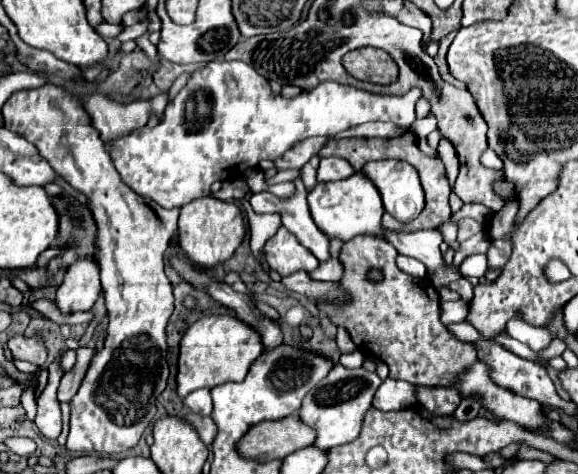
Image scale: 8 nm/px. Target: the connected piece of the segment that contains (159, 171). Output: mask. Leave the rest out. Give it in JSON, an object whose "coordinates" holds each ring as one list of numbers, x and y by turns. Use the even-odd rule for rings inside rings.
{"coordinates":[[208,62,206,66,198,68,180,94,166,106,164,120,154,128,138,128,132,134,116,140,110,148,110,156,114,160,120,178,128,184,136,194,164,206,176,208,184,206,196,198,208,196,210,186,216,180,230,180,238,178,246,168,258,166,260,160,276,160,294,144,312,138,312,136,332,136,352,126,370,120,394,122,396,126,408,128,414,122,414,104,420,98,420,90,414,88,404,96,376,96,374,92,364,92,360,88,336,82,320,82,314,90,304,90,296,98,282,98,274,96,270,90,270,82,264,80,254,68,244,62],[192,96,198,98,194,112,188,110],[202,98,212,100,212,106,204,106]]}

